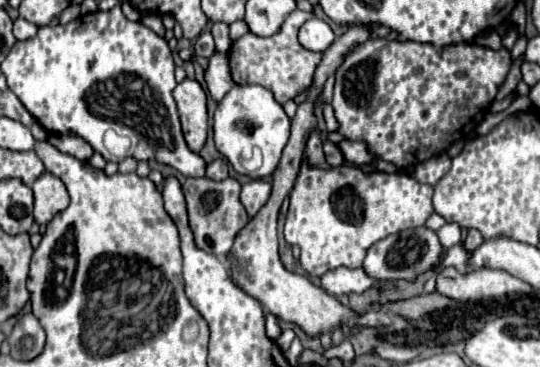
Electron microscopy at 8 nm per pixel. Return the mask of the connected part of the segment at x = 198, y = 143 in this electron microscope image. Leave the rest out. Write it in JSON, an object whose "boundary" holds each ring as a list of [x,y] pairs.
{"boundary":[[[184,79],[174,89],[182,131],[192,151],[200,151],[206,143],[208,113],[206,113],[206,91],[196,79]]]}

